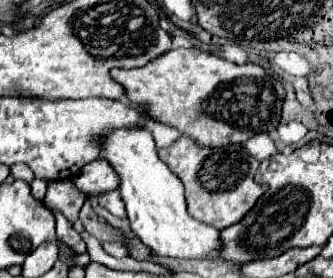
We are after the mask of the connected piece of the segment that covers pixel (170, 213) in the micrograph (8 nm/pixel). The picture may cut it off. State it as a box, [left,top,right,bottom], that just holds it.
[101,129,221,259]

